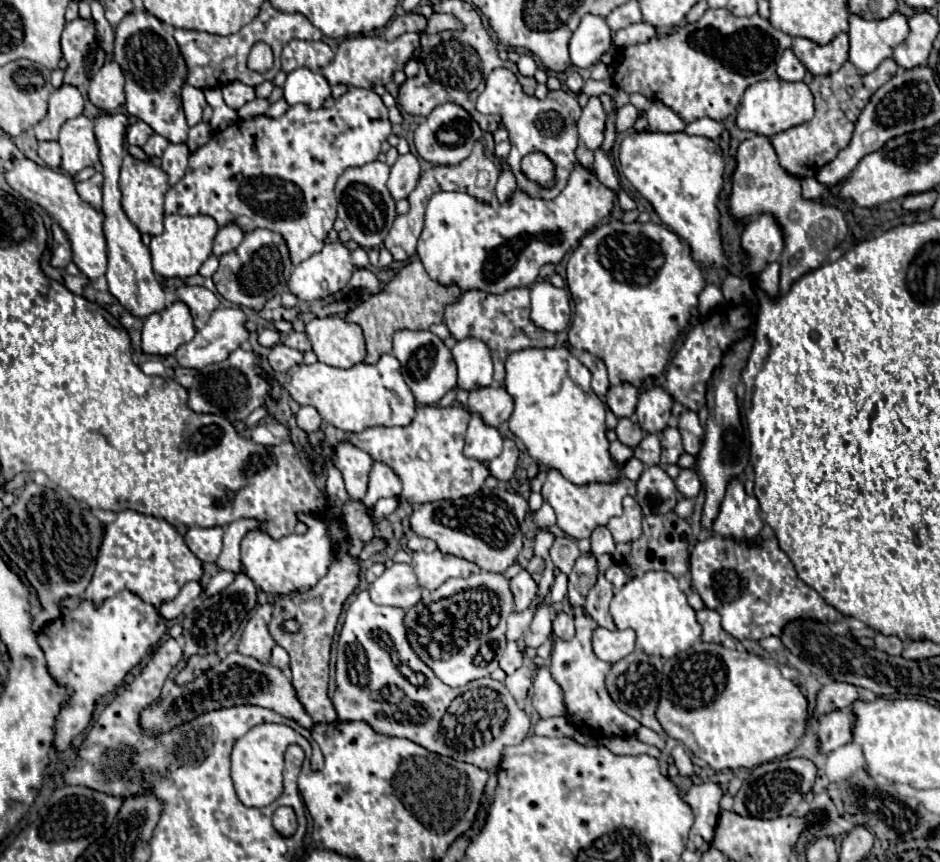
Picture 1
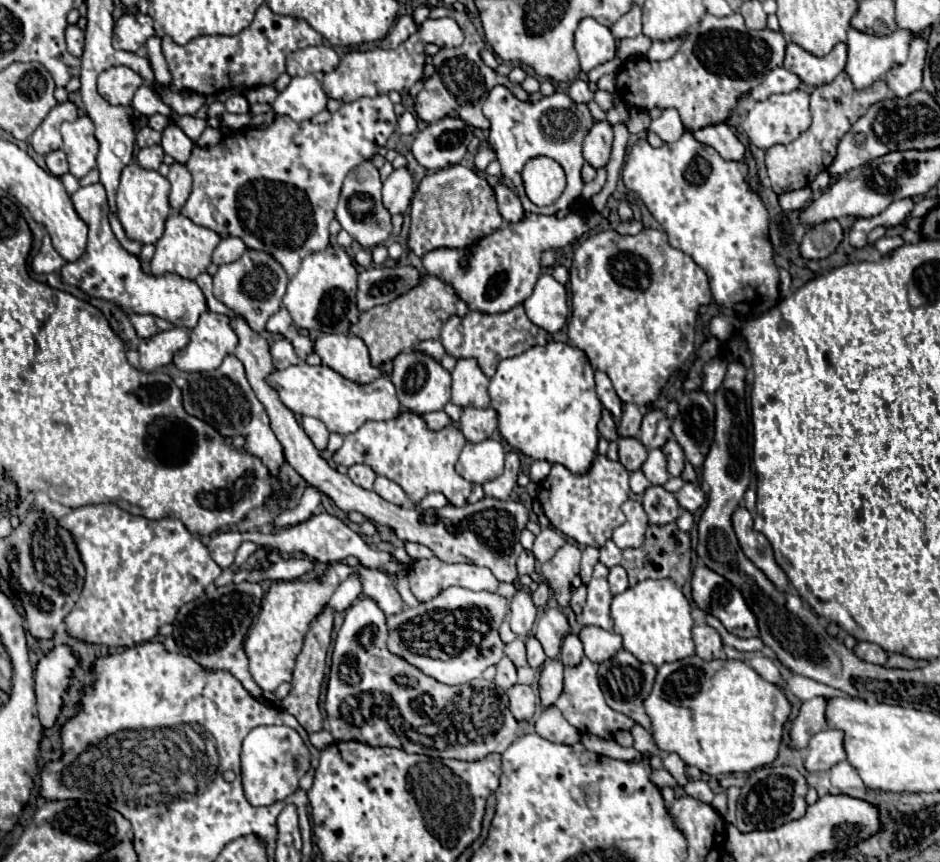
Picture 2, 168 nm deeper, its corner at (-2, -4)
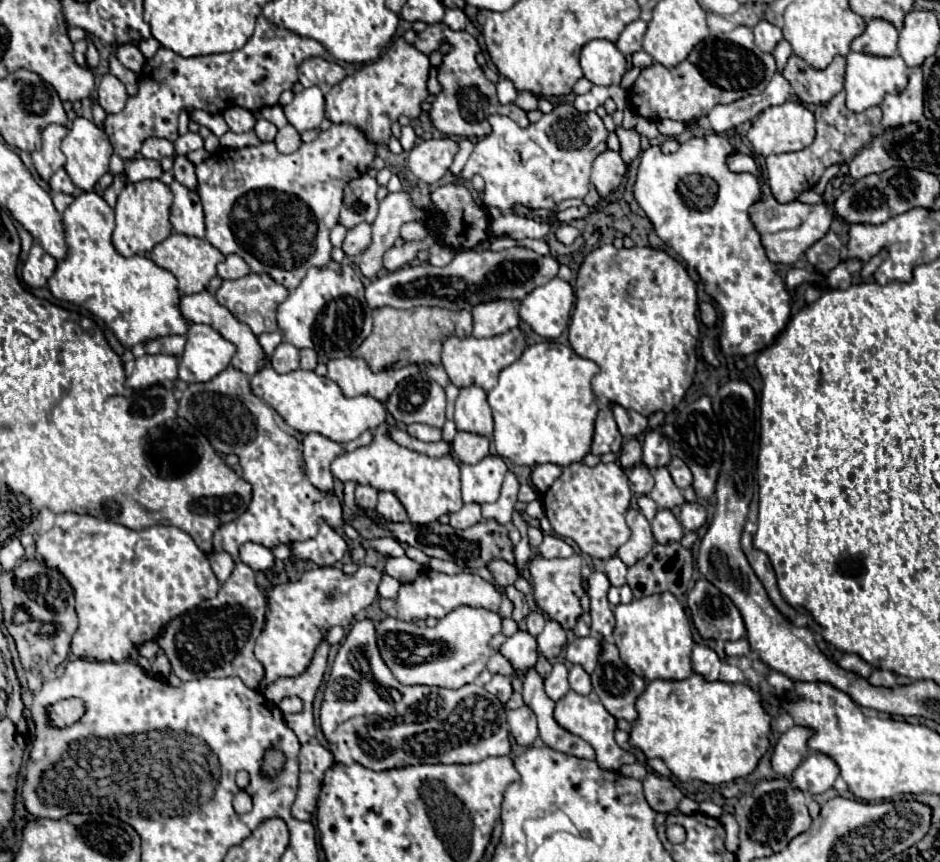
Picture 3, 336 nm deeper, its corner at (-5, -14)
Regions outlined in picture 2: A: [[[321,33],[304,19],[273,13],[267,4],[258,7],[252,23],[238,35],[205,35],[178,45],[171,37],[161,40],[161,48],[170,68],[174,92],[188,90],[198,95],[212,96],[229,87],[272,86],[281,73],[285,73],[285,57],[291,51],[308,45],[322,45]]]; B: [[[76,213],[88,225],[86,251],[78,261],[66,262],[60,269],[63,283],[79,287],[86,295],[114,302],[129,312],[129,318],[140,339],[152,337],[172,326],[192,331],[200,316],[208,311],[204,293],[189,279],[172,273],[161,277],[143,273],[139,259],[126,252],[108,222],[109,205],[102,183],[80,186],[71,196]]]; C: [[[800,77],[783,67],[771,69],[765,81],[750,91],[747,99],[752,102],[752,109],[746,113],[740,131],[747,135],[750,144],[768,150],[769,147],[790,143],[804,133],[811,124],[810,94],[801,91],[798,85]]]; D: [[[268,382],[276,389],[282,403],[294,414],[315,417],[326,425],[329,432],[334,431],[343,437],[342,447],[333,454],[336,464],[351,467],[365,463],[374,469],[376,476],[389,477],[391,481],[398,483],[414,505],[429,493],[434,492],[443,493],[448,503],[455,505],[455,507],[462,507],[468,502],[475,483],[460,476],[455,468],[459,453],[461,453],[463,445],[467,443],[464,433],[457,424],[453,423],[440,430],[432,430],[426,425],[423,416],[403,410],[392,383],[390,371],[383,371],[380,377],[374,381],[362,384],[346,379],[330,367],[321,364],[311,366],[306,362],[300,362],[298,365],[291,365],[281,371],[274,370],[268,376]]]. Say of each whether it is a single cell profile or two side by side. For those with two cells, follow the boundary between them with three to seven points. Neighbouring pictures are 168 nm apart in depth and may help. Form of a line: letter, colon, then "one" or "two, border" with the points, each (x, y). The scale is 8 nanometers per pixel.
A: one
B: two, border (129, 312), (154, 314), (165, 318), (173, 325)
C: two, border (798, 89), (795, 88), (783, 93), (773, 93), (761, 100), (751, 101)
D: two, border (403, 410), (393, 419), (366, 420), (357, 429), (342, 436)

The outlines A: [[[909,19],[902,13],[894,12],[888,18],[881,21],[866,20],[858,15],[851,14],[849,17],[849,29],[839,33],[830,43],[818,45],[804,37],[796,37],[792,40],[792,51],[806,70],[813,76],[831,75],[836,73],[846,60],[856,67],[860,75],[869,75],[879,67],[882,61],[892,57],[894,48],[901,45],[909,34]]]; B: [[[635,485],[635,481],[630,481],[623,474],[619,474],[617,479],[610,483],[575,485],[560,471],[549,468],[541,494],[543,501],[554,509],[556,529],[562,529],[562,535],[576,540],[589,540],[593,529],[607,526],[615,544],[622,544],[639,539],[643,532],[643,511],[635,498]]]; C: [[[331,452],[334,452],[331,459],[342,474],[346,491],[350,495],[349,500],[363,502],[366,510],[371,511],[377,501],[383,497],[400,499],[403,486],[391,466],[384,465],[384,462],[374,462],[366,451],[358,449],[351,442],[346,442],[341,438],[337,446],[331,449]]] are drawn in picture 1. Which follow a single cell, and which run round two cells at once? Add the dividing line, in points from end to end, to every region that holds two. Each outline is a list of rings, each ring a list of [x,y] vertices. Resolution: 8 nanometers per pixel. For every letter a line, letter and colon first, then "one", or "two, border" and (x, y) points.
A: two, border (847, 32), (848, 46), (849, 59)
B: two, border (634, 496), (627, 495), (622, 500), (622, 511), (613, 516), (607, 525)
C: two, border (374, 462), (368, 473), (368, 484), (363, 501)

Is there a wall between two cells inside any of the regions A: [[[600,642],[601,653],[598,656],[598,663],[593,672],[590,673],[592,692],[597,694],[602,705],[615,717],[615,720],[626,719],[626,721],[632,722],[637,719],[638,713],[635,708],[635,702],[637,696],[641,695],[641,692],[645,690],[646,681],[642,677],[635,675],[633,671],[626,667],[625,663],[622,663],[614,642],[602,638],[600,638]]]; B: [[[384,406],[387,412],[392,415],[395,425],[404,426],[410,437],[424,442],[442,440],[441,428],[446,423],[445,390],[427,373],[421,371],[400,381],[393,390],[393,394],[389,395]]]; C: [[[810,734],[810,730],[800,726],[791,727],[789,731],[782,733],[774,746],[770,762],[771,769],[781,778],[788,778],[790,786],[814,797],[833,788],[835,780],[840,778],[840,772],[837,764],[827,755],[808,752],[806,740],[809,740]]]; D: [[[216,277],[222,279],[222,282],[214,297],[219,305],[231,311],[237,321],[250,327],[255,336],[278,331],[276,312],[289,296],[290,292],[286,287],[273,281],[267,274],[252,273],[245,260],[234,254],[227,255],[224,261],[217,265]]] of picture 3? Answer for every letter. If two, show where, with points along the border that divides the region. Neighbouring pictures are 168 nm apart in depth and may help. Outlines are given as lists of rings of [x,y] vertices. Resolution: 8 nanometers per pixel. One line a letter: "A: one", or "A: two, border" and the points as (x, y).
A: one
B: two, border (405, 427), (412, 422), (421, 422), (437, 427), (440, 430)
C: two, border (809, 753), (798, 765), (788, 777)
D: two, border (251, 273), (248, 272), (239, 278), (222, 281)

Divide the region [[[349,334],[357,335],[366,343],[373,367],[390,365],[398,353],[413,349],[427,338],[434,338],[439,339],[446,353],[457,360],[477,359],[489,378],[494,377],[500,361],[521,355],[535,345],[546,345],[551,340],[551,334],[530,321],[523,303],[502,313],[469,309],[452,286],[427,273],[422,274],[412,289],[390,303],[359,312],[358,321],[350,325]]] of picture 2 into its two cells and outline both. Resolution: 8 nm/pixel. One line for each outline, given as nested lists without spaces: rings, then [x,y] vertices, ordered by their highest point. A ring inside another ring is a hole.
[[[423,273],[418,284],[407,293],[370,311],[359,312],[358,321],[350,325],[349,334],[357,335],[366,343],[371,365],[380,367],[390,365],[398,353],[413,349],[420,341],[439,339],[445,321],[453,315],[464,316],[467,311],[468,304],[458,297],[452,286],[436,276]]]
[[[523,303],[502,313],[492,314],[469,309],[464,316],[453,315],[445,321],[439,337],[446,353],[457,360],[461,358],[477,359],[478,365],[489,378],[494,377],[500,361],[521,355],[535,345],[546,345],[546,343],[550,343],[550,340],[551,334],[544,329],[539,329],[530,321]]]

